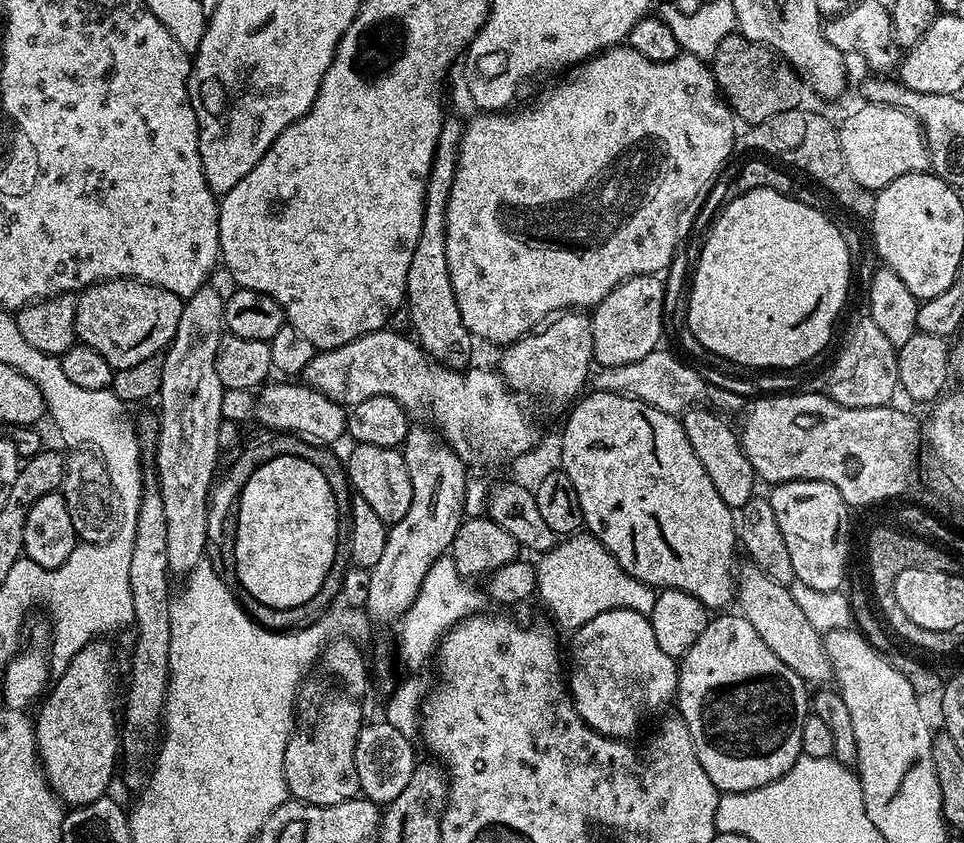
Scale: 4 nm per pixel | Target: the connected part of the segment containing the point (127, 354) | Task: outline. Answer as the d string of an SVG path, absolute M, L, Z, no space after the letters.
M102 280L99 284L91 284L76 296L76 339L96 350L113 370L138 366L138 362L146 362L146 358L160 356L171 344L183 309L184 300L181 296L147 284L145 280Z

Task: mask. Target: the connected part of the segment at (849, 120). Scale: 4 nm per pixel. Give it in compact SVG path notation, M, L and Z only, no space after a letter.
M861 103L861 108L856 108L844 120L844 125L839 125L840 149L842 158L846 162L846 170L854 174L854 182L858 186L866 186L873 190L879 190L894 182L894 178L902 178L902 174L911 172L929 171L928 146L924 138L924 125L916 120L905 109L898 106Z

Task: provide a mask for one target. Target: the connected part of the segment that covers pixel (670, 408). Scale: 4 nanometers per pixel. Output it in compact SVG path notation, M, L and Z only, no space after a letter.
M657 350L638 358L638 362L626 362L626 366L600 368L591 377L590 384L597 392L617 392L635 400L646 402L663 412L683 414L689 408L699 405L706 391L704 377L688 364L683 364L672 352Z

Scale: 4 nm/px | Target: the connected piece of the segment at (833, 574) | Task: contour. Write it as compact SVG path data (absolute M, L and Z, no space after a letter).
M791 480L777 484L768 496L770 506L774 506L774 518L778 518L778 527L782 529L782 538L786 538L786 550L790 550L790 563L794 565L797 580L806 582L814 590L836 590L844 583L840 576L842 562L846 559L844 552L844 535L848 532L848 515L850 509L844 503L842 494L830 482L821 480Z

